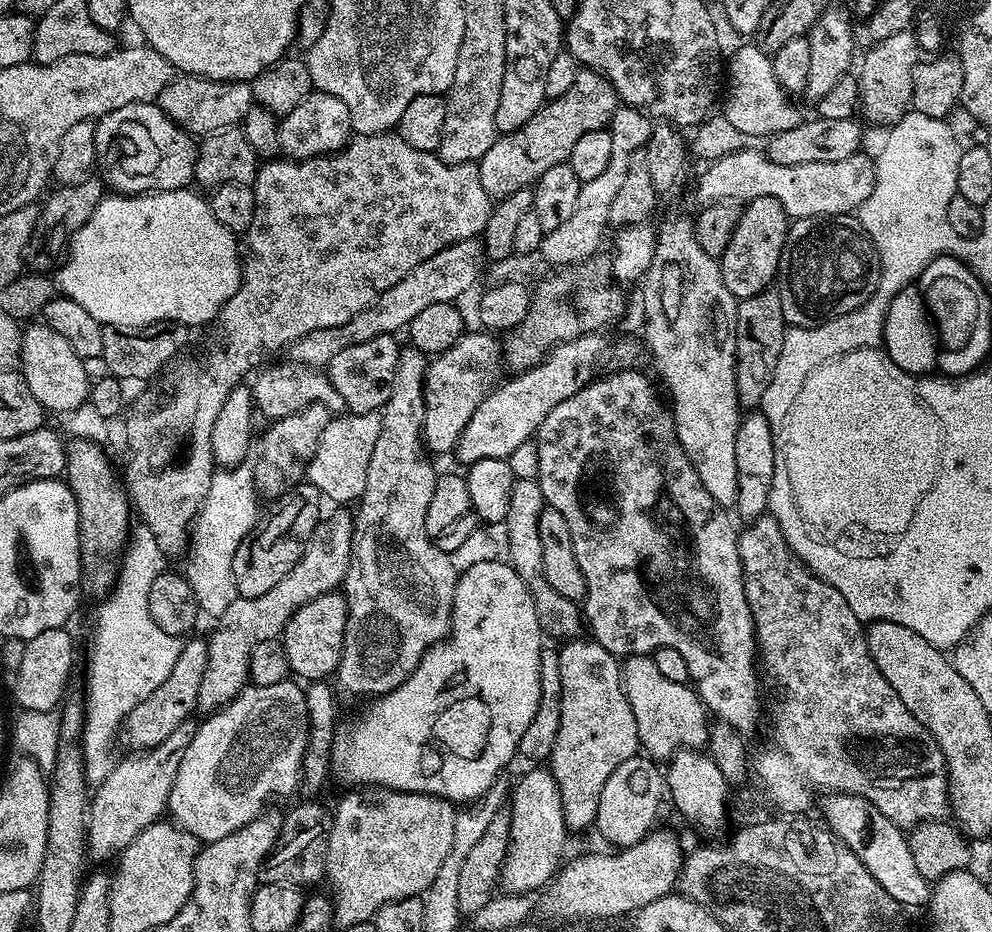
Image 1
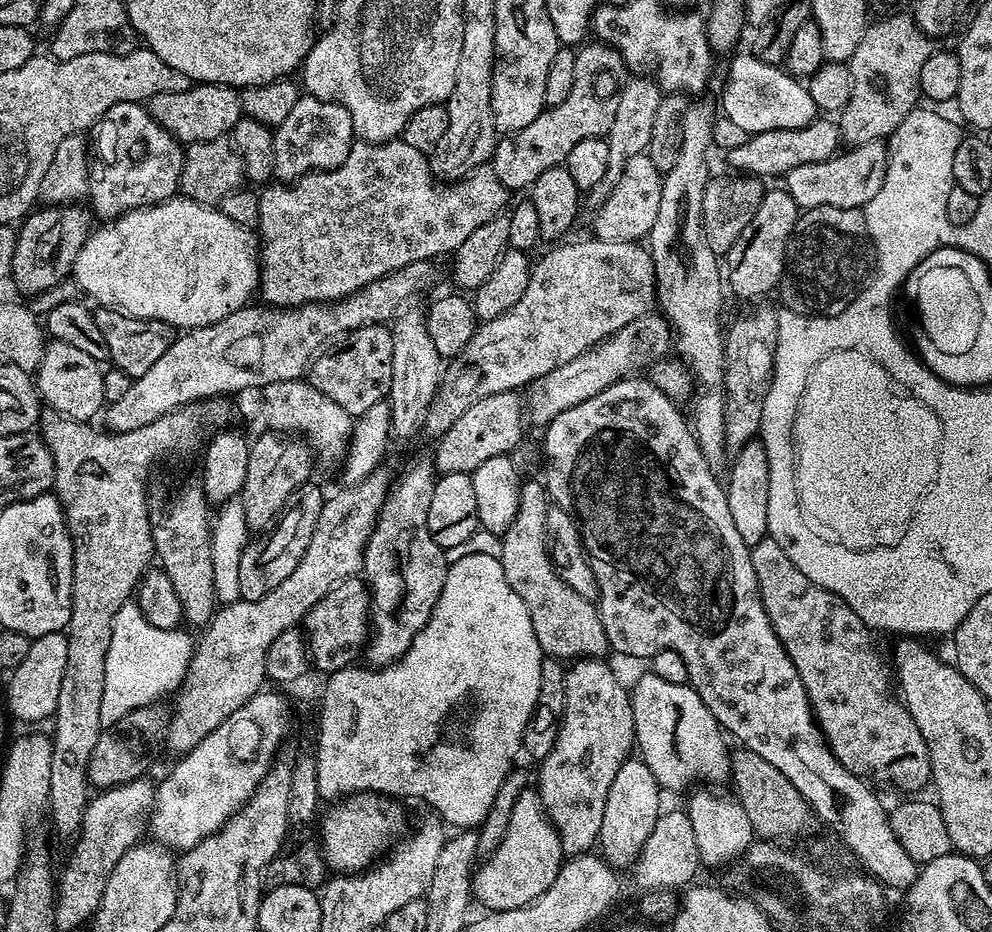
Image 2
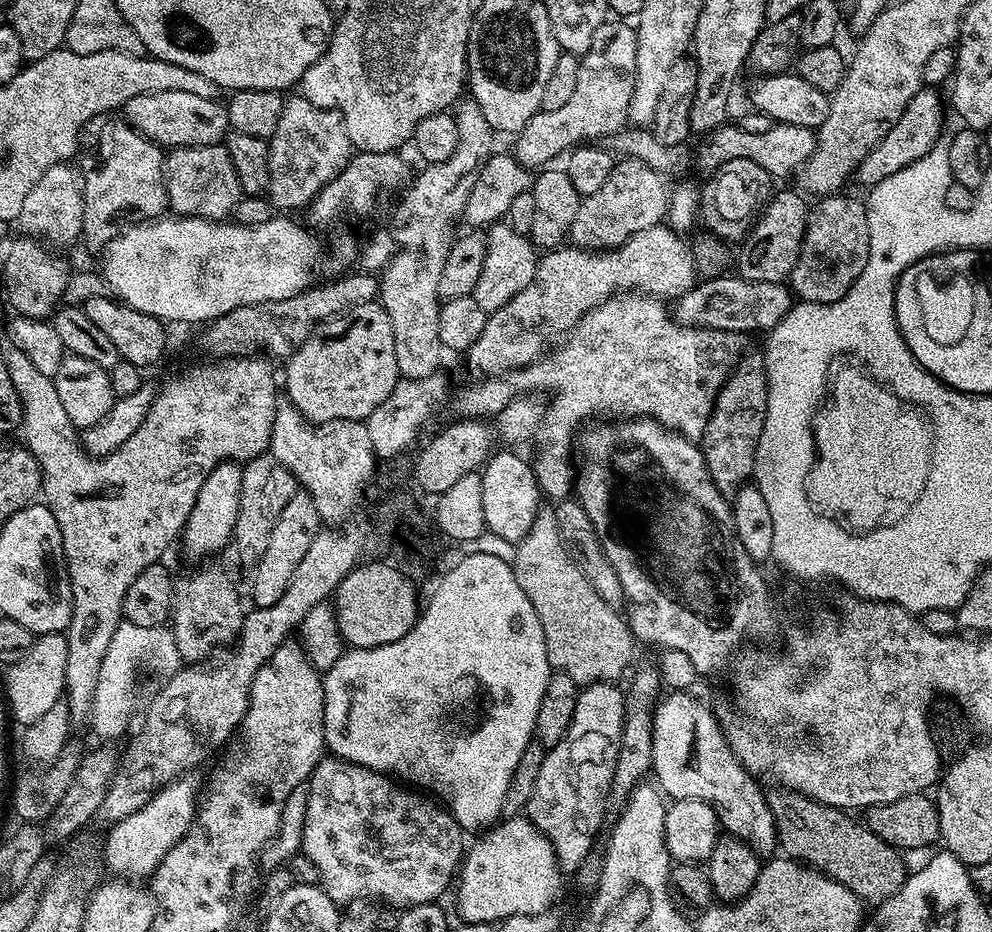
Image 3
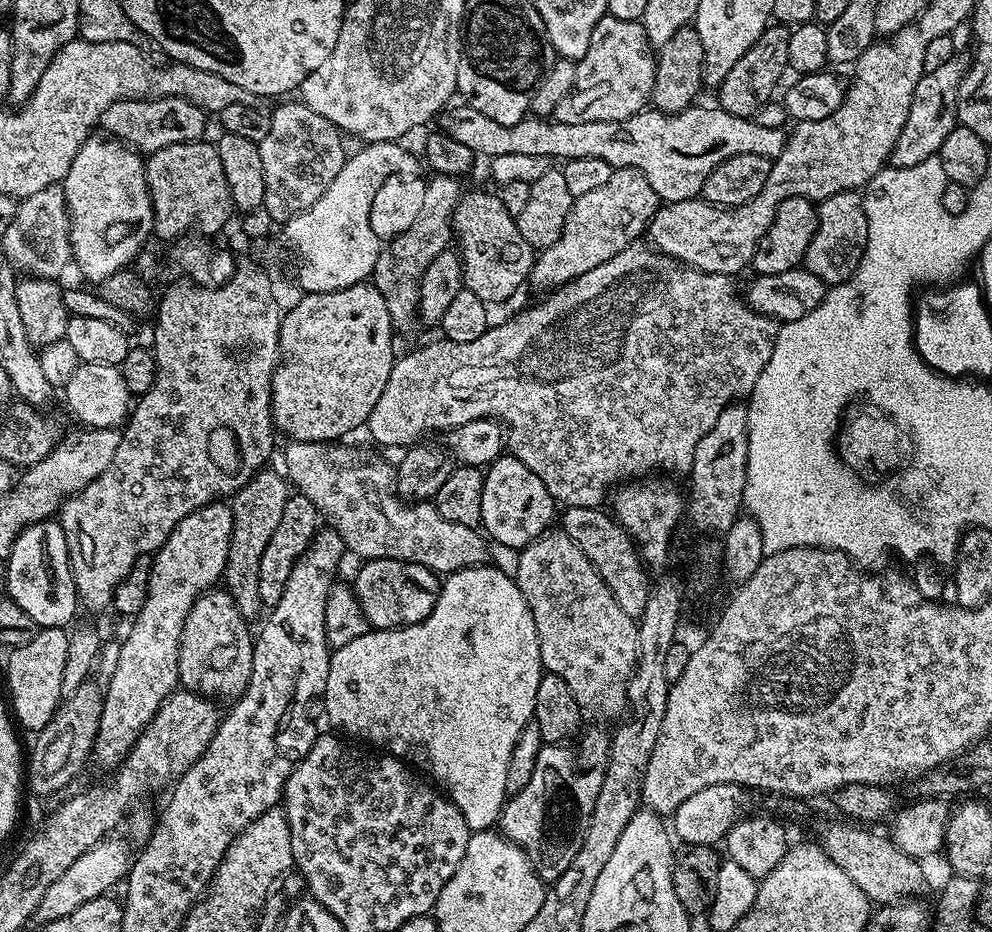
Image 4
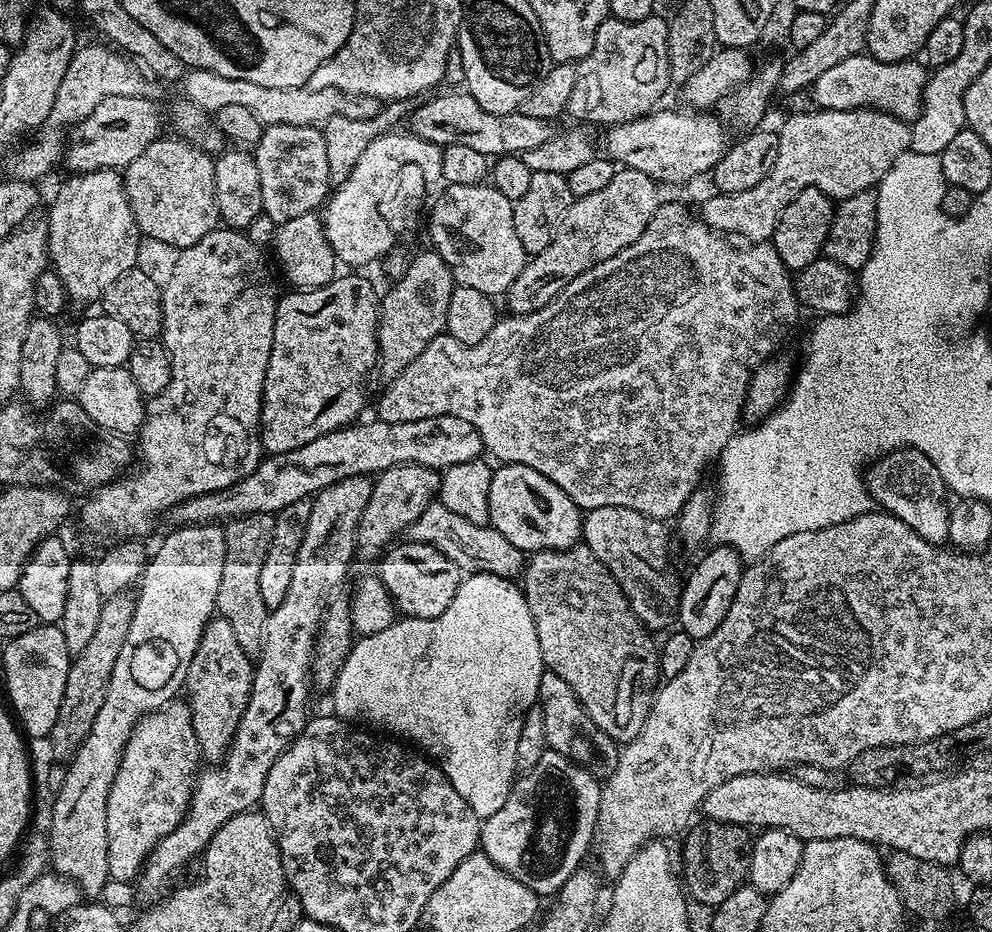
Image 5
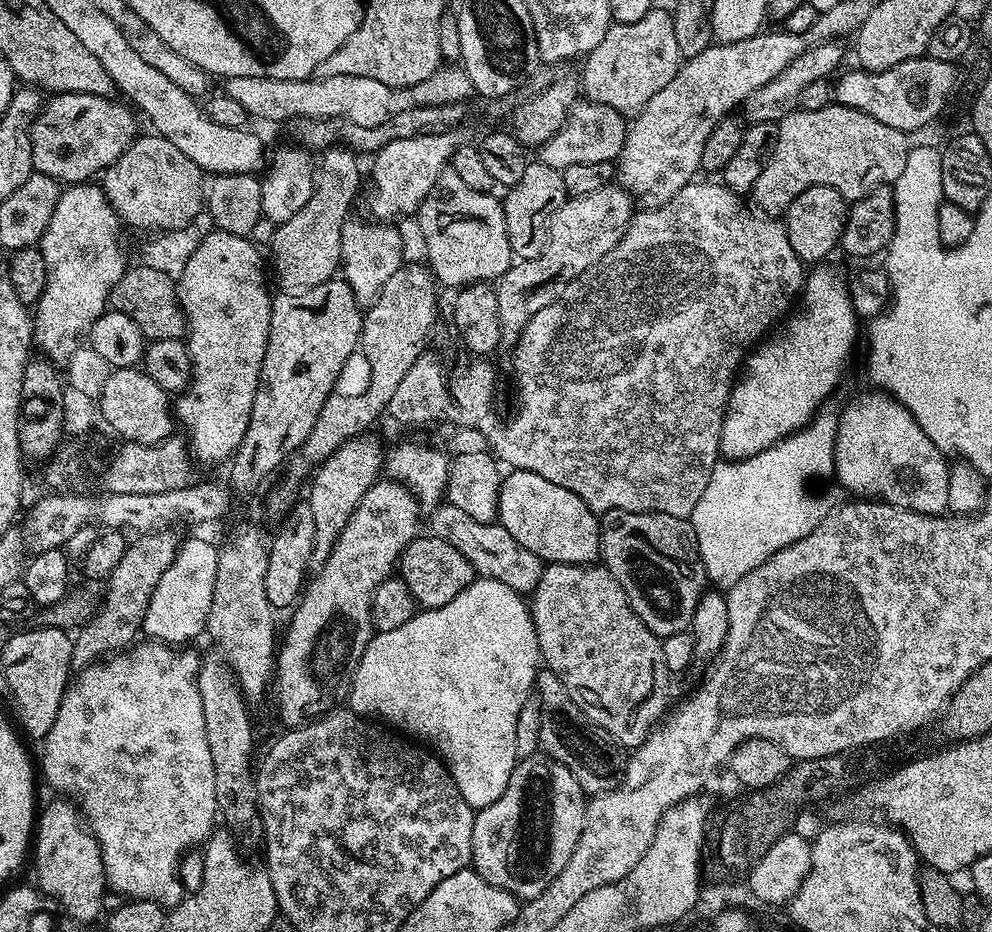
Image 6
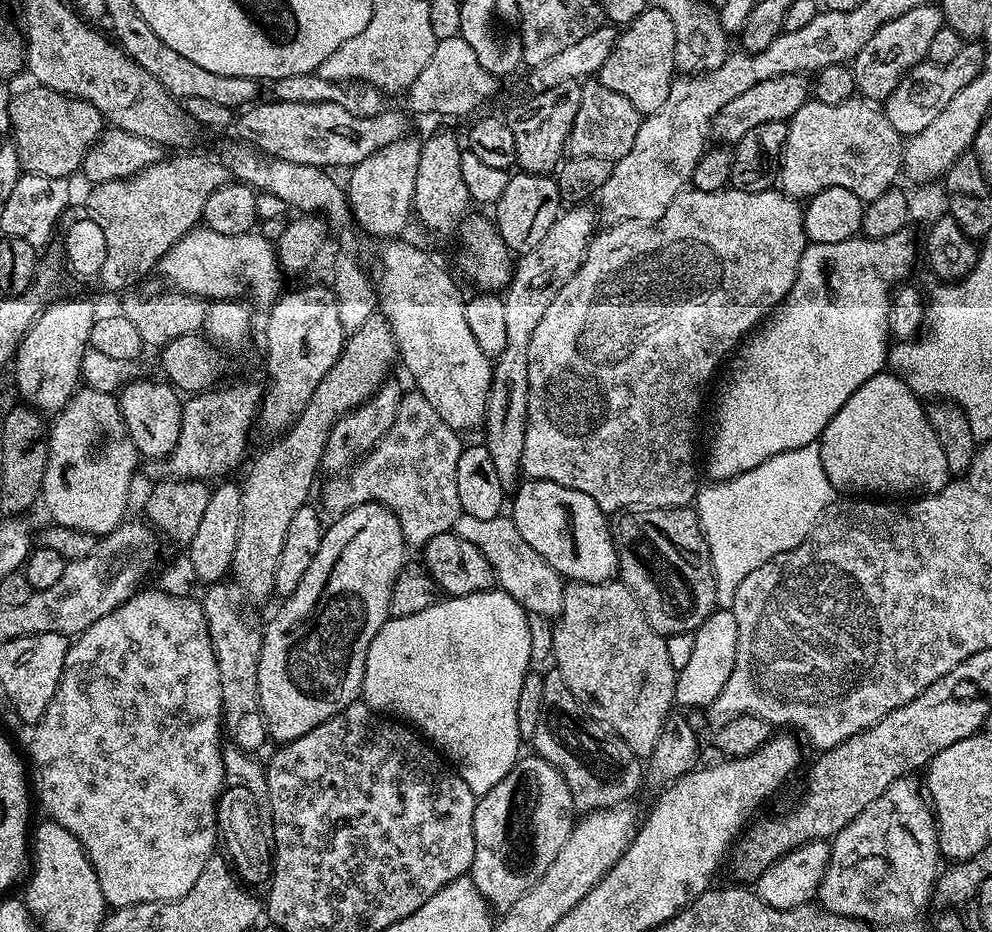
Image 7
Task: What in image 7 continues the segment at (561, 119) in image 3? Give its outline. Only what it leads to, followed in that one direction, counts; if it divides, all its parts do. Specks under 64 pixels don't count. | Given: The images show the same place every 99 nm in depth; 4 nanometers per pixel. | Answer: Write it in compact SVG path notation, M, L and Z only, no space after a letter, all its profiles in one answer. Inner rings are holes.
M650 6L645 12L638 14L638 18L634 18L634 22L627 24L617 35L616 44L610 50L610 58L602 62L602 70L598 74L600 84L606 86L606 90L616 90L618 94L630 98L630 102L634 102L634 106L641 114L656 112L658 106L666 102L666 94L670 94L670 86L678 72L674 62L675 41L676 31L674 22L670 22L670 14L666 14L666 10L662 7Z

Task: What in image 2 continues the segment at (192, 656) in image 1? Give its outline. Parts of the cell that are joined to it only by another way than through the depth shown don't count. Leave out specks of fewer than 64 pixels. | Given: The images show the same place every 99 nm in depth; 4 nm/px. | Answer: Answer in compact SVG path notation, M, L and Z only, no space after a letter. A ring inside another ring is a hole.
M164 702L147 704L138 710L130 710L118 722L107 725L94 742L94 754L90 754L88 782L93 789L114 788L131 780L141 779L147 768L156 760L160 747L166 744L168 734L169 705Z

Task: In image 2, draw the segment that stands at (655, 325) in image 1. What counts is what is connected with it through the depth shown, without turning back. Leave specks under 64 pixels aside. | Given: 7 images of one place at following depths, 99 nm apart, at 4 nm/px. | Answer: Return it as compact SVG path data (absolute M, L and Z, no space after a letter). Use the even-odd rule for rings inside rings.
M708 100L689 103L682 118L682 150L678 150L678 162L663 173L662 202L658 206L658 218L654 218L654 226L647 234L646 247L652 253L652 261L656 270L656 298L660 304L659 311L668 321L671 331L676 336L676 348L679 359L686 365L695 384L692 416L690 412L690 427L696 434L700 449L708 463L719 466L724 460L726 445L724 443L724 342L725 329L720 329L720 314L724 306L722 287L722 264L710 250L704 233L704 215L702 214L702 198L706 194L706 186L710 179L708 172L708 148L713 147L712 128L718 119L718 112L712 109Z

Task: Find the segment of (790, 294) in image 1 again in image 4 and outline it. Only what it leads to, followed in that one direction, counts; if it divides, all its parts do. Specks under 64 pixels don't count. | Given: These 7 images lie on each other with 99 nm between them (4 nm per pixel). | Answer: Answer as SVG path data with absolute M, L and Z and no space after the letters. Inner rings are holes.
M859 191L830 194L830 198L819 201L818 230L810 238L810 246L804 255L803 267L819 278L825 286L841 284L850 279L858 270L866 250L866 210L864 197Z

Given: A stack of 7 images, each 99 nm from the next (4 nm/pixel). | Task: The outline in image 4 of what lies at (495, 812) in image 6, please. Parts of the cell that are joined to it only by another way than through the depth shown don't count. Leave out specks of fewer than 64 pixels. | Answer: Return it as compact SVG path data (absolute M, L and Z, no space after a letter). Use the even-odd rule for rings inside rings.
M600 728L586 732L579 737L581 740L577 748L541 747L530 782L526 782L522 790L511 793L498 821L502 835L514 841L526 858L530 858L538 878L545 882L562 878L562 874L566 874L566 866L574 862L574 854L578 854L582 846L588 816L594 814L594 801L602 790L610 736Z

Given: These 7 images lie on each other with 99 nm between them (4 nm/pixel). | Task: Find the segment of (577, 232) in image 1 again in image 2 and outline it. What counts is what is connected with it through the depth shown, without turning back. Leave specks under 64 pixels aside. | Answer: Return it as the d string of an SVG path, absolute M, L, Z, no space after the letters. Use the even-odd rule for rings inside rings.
M629 79L620 90L618 111L614 114L614 126L610 126L606 137L610 146L610 162L606 166L606 174L602 182L598 182L598 186L594 186L586 196L587 203L589 200L592 206L600 205L612 193L614 186L618 186L622 178L622 170L626 170L626 162L630 162L630 158L648 151L650 134L654 130L654 117L658 114L658 106L662 99L662 89L655 79L632 79Z

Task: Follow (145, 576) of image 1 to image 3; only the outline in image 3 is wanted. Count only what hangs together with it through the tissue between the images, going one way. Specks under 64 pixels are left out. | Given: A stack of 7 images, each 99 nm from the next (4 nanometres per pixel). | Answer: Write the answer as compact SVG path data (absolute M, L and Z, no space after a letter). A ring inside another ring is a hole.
M121 619L114 630L114 638L110 638L110 646L106 649L106 658L102 658L102 671L98 674L98 690L94 690L94 706L92 707L91 723L96 724L96 732L104 742L116 742L116 739L128 728L128 719L136 708L136 679L144 667L157 668L163 674L171 674L181 667L182 661L178 654L178 646L172 637L171 627L147 628L134 626L134 622Z

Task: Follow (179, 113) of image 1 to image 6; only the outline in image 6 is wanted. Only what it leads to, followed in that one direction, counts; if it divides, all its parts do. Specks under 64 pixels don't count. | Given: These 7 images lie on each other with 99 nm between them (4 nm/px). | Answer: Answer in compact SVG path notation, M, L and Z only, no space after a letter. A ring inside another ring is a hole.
M61 92L43 101L30 130L32 147L32 167L37 172L54 178L61 185L82 184L93 179L95 174L103 173L132 144L138 135L136 129L137 113L127 103L115 104L115 99L95 96L85 92Z

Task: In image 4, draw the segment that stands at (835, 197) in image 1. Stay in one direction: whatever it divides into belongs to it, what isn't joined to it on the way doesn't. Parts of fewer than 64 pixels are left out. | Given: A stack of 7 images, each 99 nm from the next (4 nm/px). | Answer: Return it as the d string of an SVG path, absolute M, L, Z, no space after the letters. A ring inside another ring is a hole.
M963 54L952 56L950 62L938 66L938 70L925 72L918 86L914 86L910 114L906 118L906 126L902 126L902 134L898 134L898 142L892 151L891 167L918 166L918 162L926 162L926 158L939 153L942 142L946 142L950 130L958 127L958 90L962 86L962 78L968 73L969 63L969 57L966 58Z

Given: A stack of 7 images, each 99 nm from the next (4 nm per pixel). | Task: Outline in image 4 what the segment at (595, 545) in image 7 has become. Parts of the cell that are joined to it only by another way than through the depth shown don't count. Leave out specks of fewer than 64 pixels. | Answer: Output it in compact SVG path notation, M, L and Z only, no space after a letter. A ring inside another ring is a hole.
M501 454L493 464L487 465L480 522L483 531L493 541L496 539L504 548L522 549L549 531L555 516L557 519L558 501L552 497L550 490L546 490L546 482L542 482L542 478L538 478L538 474L534 474L534 470L527 468L517 456Z

